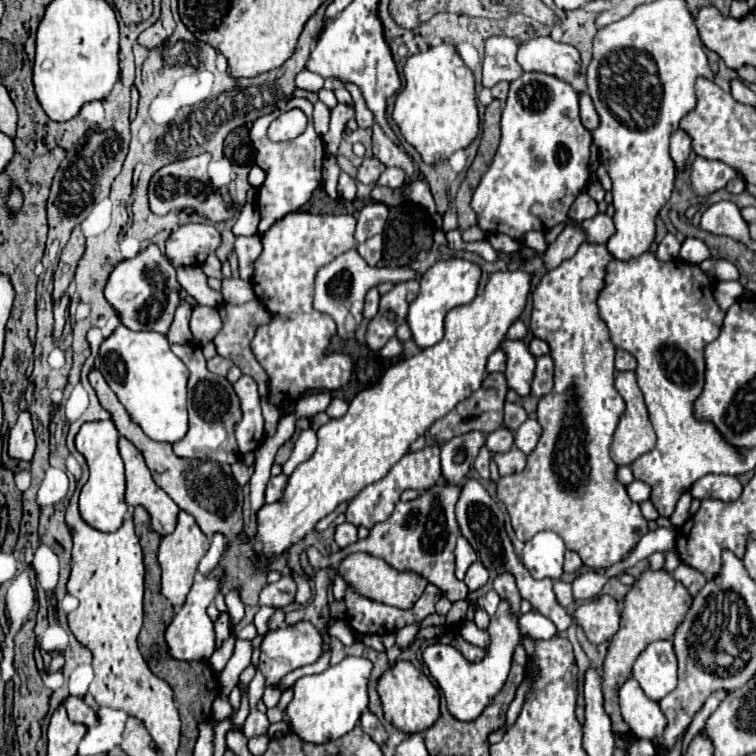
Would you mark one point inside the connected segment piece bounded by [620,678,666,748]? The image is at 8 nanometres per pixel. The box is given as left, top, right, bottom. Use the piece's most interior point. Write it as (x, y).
(644, 717)

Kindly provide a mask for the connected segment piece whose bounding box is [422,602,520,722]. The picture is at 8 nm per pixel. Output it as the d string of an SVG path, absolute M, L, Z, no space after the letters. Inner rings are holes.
M500 602L496 614L490 618L490 626L486 628L486 632L490 634L490 646L486 648L486 656L476 664L468 664L468 660L458 650L444 650L444 644L432 644L422 652L424 664L444 692L448 710L452 712L452 716L464 722L472 722L474 718L478 718L482 710L494 700L494 696L502 690L508 678L514 648L520 644L518 618L510 612L508 602Z

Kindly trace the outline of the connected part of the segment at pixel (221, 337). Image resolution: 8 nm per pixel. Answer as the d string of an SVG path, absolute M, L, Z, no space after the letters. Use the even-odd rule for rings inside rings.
M250 300L250 302L240 304L240 306L232 306L232 304L226 304L224 302L224 304L218 306L218 312L220 312L220 318L224 322L222 330L214 338L214 344L216 344L218 354L224 356L224 358L230 358L242 370L242 374L252 376L258 382L260 396L268 396L268 374L264 372L264 368L258 364L258 360L252 356L252 350L250 350L252 334L256 334L256 328L258 326L262 326L262 324L266 324L270 320L268 310L258 300ZM252 322L254 322L254 328L252 328Z

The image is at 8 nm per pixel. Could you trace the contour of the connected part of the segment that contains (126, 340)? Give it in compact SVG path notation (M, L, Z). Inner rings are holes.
M118 326L100 346L100 372L114 390L130 418L144 430L146 436L158 442L178 442L188 430L186 364L170 350L164 334L134 332Z

